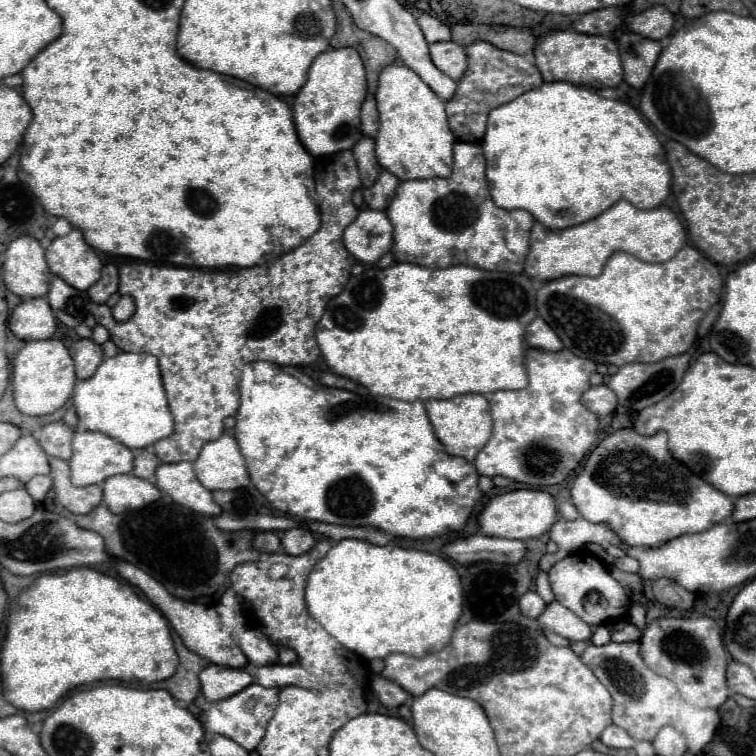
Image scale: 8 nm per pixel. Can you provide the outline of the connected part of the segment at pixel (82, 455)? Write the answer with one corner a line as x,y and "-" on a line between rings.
75,431
73,437
73,457
69,459
71,467
71,481
77,487
87,487
87,485
99,485
107,477
119,475
119,473
131,473
133,469
133,451
125,447
123,443
115,441
109,435
95,433
95,431

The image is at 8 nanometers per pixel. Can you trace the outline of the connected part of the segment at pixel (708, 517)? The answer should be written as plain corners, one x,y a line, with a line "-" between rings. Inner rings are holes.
619,429
607,435
587,457
581,473
575,477
571,487
571,501
577,507
579,515
587,521
607,525
625,545
649,547
663,545
671,537
681,537
685,533
701,533
725,521
733,511
733,499
705,483
703,479
691,475
687,467
675,461
667,451
667,433
659,431
651,437
637,435
633,429

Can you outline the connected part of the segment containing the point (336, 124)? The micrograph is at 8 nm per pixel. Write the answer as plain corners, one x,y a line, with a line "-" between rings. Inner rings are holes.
341,47
321,53
313,61
307,83
293,103
293,121
301,145
315,157
351,149
363,135
359,129
359,109
365,97
365,69
357,51
353,47

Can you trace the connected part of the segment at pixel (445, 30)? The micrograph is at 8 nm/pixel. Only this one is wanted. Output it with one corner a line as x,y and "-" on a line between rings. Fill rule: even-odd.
423,13
419,19
419,27
427,39
427,43
437,43
437,41
449,41
451,35
449,35
449,27
445,23
441,23
439,19

